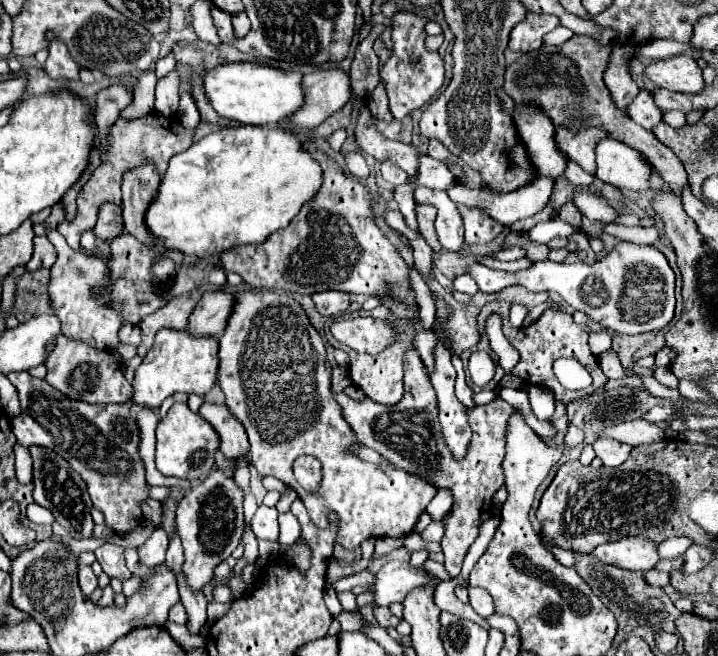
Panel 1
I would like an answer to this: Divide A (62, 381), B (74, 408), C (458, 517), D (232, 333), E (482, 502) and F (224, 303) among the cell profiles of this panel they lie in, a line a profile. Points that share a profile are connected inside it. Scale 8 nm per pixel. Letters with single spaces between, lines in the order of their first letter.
A
B
C E
D
F

